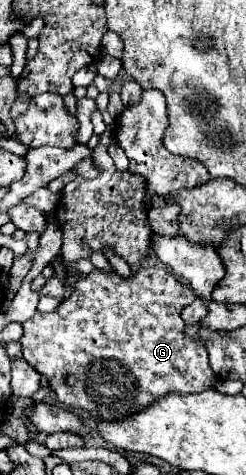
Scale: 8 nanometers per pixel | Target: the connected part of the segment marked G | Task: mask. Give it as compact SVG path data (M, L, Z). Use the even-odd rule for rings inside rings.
M162 267L138 269L126 279L116 271L104 273L94 269L74 283L72 295L64 299L56 311L38 311L32 319L22 323L22 353L24 359L48 379L52 391L56 391L58 401L66 409L82 409L90 417L98 415L108 421L122 419L122 415L132 415L170 391L198 393L216 385L218 377L208 365L204 343L184 335L186 325L180 319L180 311L194 299L196 295L192 289L186 283L182 285L176 275Z

